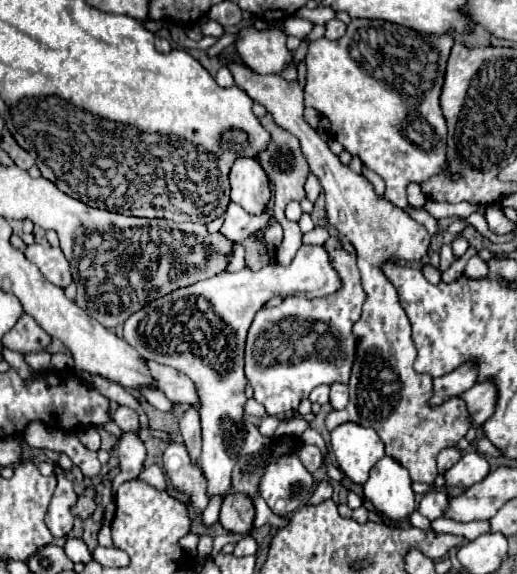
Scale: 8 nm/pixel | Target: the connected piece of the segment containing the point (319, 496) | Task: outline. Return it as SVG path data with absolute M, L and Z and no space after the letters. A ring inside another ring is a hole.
M321 481L321 483L317 483L317 487L315 487L315 491L313 491L313 495L311 495L307 505L319 505L319 503L331 499L331 495L333 495L331 483L329 481Z

